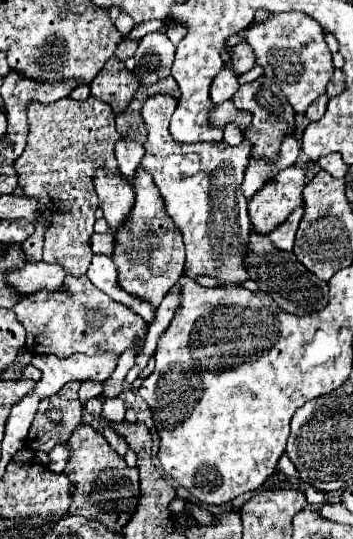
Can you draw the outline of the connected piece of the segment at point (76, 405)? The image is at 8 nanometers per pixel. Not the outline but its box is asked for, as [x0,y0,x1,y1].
[27,383,83,451]

